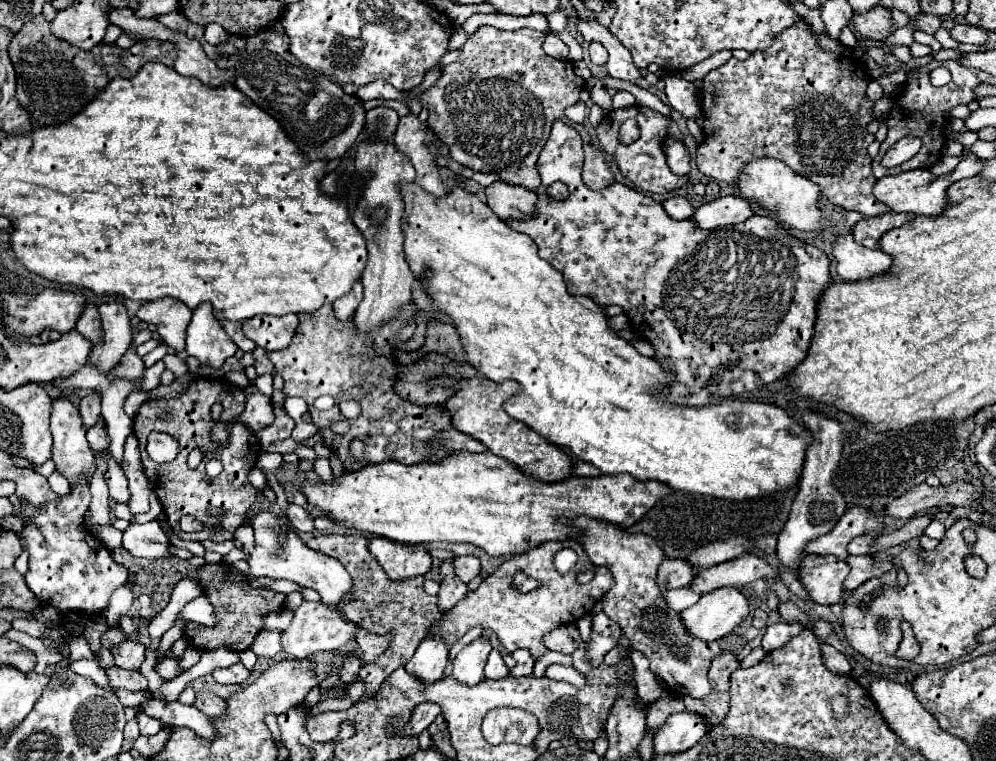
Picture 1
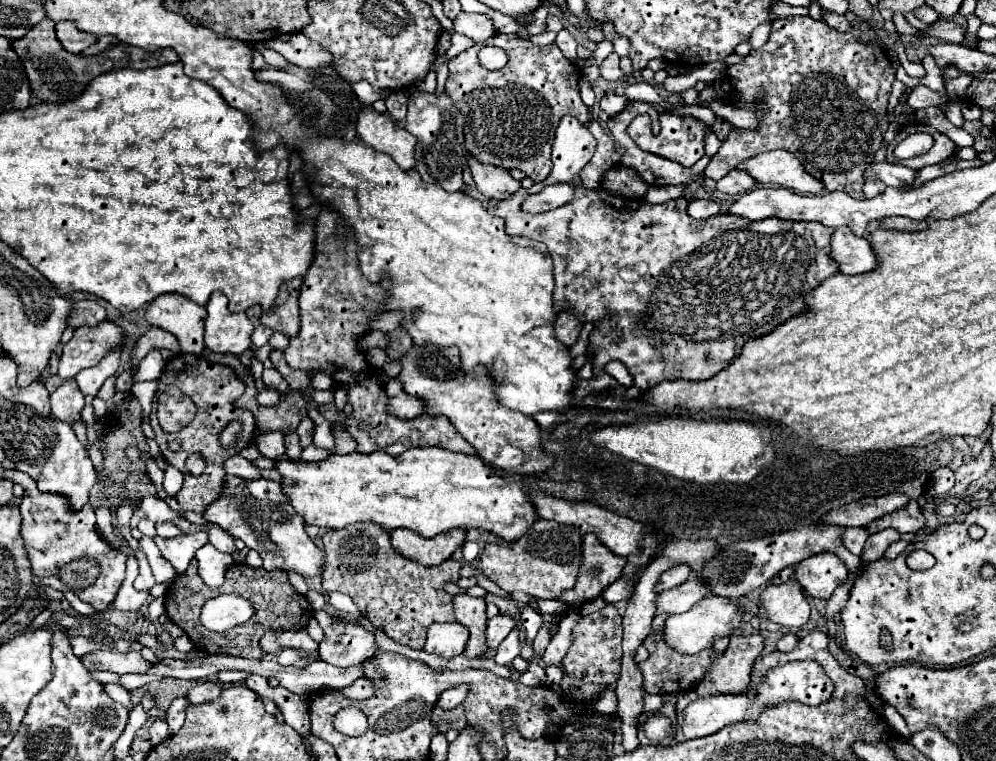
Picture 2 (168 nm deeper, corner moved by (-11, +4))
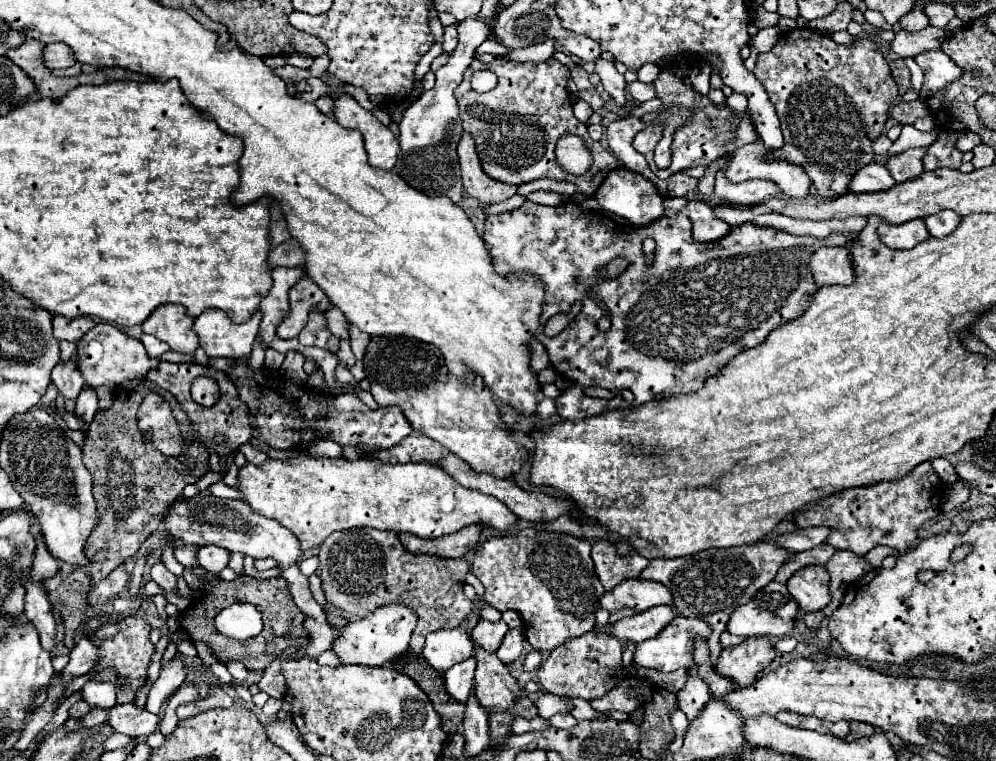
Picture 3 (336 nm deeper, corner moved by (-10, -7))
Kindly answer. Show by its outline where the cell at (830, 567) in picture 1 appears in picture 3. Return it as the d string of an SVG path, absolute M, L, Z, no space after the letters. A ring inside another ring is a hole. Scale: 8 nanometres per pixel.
M806 566L798 570L786 582L790 594L796 598L802 612L824 610L824 606L832 600L830 596L830 574L824 566Z

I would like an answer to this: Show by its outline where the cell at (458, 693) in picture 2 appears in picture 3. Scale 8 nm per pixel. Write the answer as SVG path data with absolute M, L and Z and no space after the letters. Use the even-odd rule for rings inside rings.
M468 658L450 670L444 672L444 686L450 698L466 704L472 692L472 676L474 676L474 658Z

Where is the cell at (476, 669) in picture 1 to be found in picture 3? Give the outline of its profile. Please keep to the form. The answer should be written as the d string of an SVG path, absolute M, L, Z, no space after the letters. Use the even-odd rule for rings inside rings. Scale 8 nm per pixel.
M478 620L476 628L472 630L472 638L488 652L496 652L498 646L502 644L506 632L510 628L506 626L504 620L498 620L498 622L486 622L486 620Z

